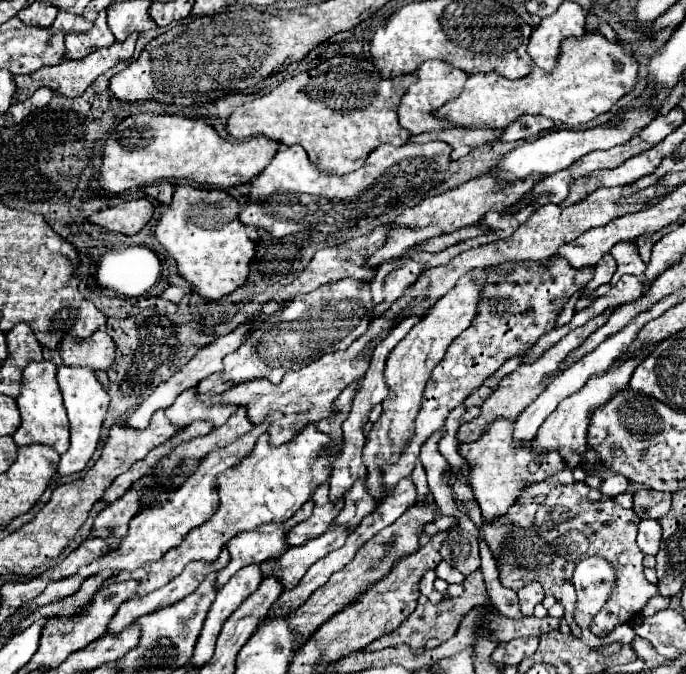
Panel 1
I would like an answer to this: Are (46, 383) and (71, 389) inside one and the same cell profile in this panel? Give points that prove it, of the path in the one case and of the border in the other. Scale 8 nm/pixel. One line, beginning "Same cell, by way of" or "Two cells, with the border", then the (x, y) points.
Two cells, with the border (57, 368), (57, 381), (59, 384), (61, 397), (63, 398), (63, 405), (66, 409), (69, 418), (70, 429), (69, 450), (65, 454), (61, 455)

